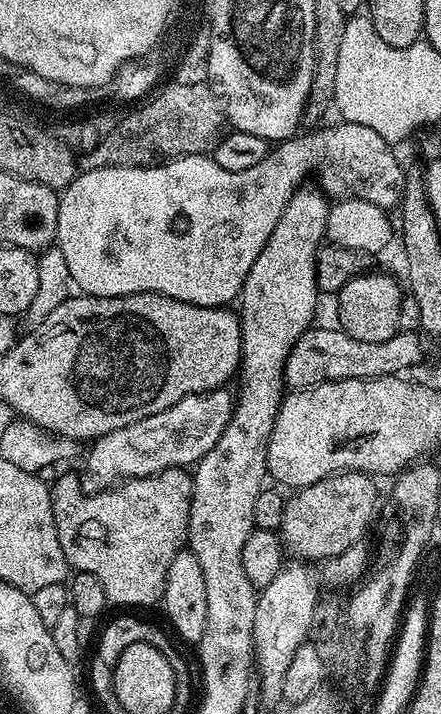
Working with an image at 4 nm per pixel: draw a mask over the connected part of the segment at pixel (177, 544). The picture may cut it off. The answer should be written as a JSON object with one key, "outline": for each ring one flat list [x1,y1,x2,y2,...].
{"outline":[[167,468,153,476,146,478,138,478,137,480,125,480,113,487,105,488,103,492,85,493,80,486,79,475,60,476,50,488,52,494,52,509,54,510,54,526,58,530,58,542,62,546,62,554,66,554,69,569,76,572,85,572,86,574,94,574,101,582,107,599,114,605,129,604,129,609,140,610,136,608,144,608,147,604,159,605,164,599,164,587,166,586,166,574,172,559,178,555,185,547,188,539,188,519,190,518,190,502,192,501,192,478,191,475,183,468]]}

